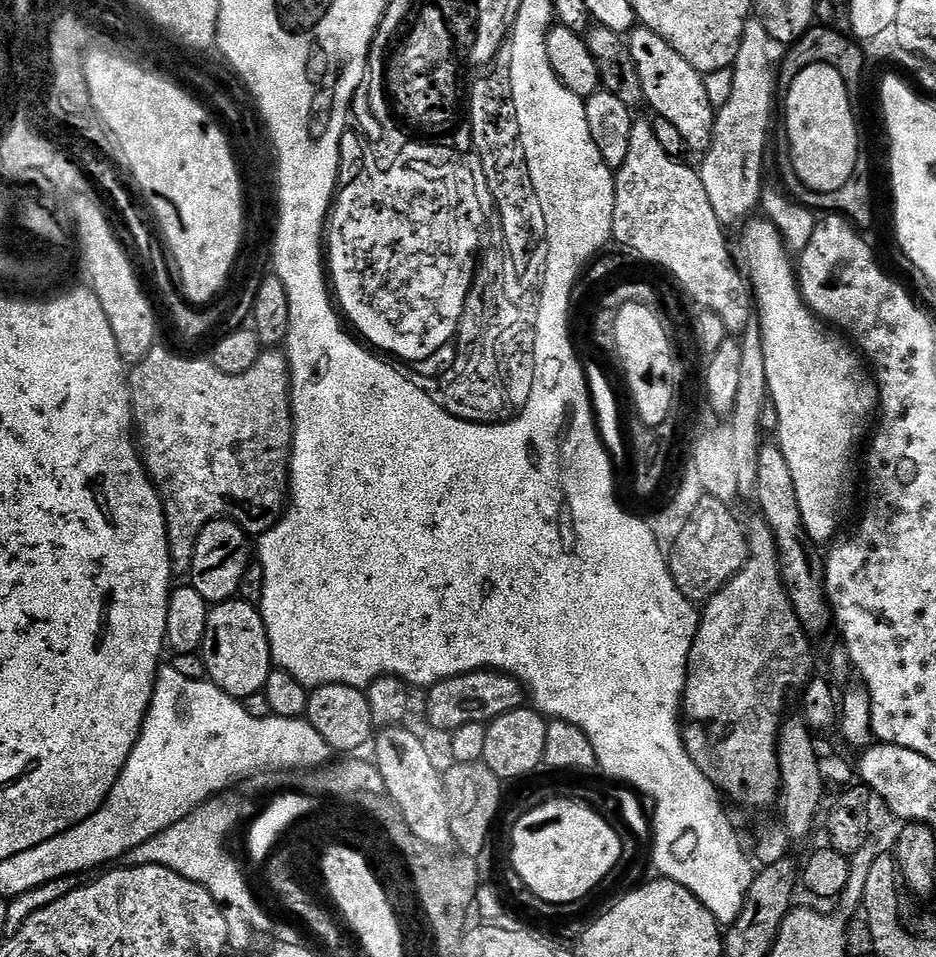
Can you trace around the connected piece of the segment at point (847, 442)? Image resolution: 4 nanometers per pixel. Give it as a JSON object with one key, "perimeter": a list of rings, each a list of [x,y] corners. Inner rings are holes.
{"perimeter":[[[752,218],[743,225],[744,252],[750,264],[750,288],[756,291],[758,327],[765,347],[766,376],[770,404],[776,407],[780,419],[778,445],[789,464],[797,486],[800,508],[805,517],[824,516],[824,520],[807,521],[806,532],[812,536],[832,536],[836,532],[836,511],[844,504],[844,495],[852,484],[852,459],[856,447],[868,428],[868,419],[875,417],[880,403],[878,385],[865,361],[852,353],[853,345],[839,331],[827,332],[825,325],[805,303],[798,283],[798,272],[794,260],[788,257],[789,245],[779,229],[768,218]]]}

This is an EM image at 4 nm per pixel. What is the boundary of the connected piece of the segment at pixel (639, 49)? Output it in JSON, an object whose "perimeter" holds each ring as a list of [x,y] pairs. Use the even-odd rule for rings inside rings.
{"perimeter":[[[637,26],[627,33],[627,50],[636,64],[644,100],[662,119],[676,127],[676,132],[692,148],[707,149],[716,128],[717,109],[710,100],[706,76],[690,61],[645,26]]]}

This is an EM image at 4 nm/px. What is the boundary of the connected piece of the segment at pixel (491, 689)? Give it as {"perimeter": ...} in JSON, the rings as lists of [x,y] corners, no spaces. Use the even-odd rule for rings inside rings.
{"perimeter":[[[483,670],[452,676],[431,686],[427,694],[428,720],[434,727],[441,728],[445,734],[470,722],[487,725],[502,714],[521,707],[526,700],[525,685],[516,676],[499,670]]]}

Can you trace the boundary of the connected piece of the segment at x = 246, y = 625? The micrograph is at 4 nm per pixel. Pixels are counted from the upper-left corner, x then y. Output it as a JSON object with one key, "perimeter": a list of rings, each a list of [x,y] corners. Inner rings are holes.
{"perimeter":[[[241,598],[224,600],[215,605],[208,614],[208,629],[202,645],[202,664],[211,680],[231,696],[245,698],[263,693],[266,682],[274,670],[271,642],[261,609],[254,603],[247,604]]]}

